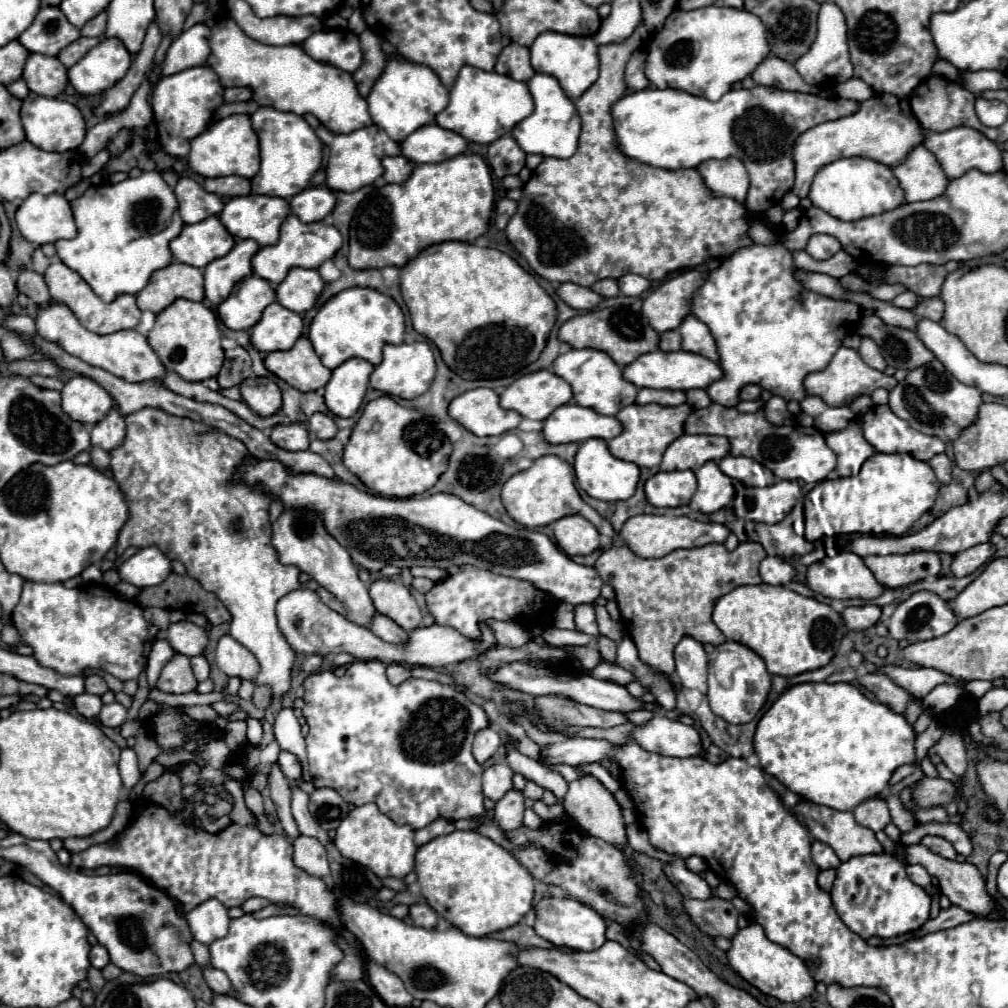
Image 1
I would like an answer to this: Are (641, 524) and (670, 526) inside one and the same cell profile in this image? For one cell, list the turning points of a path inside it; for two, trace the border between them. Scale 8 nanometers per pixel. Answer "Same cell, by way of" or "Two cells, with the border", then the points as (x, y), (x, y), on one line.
Same cell, by way of (648, 522)

